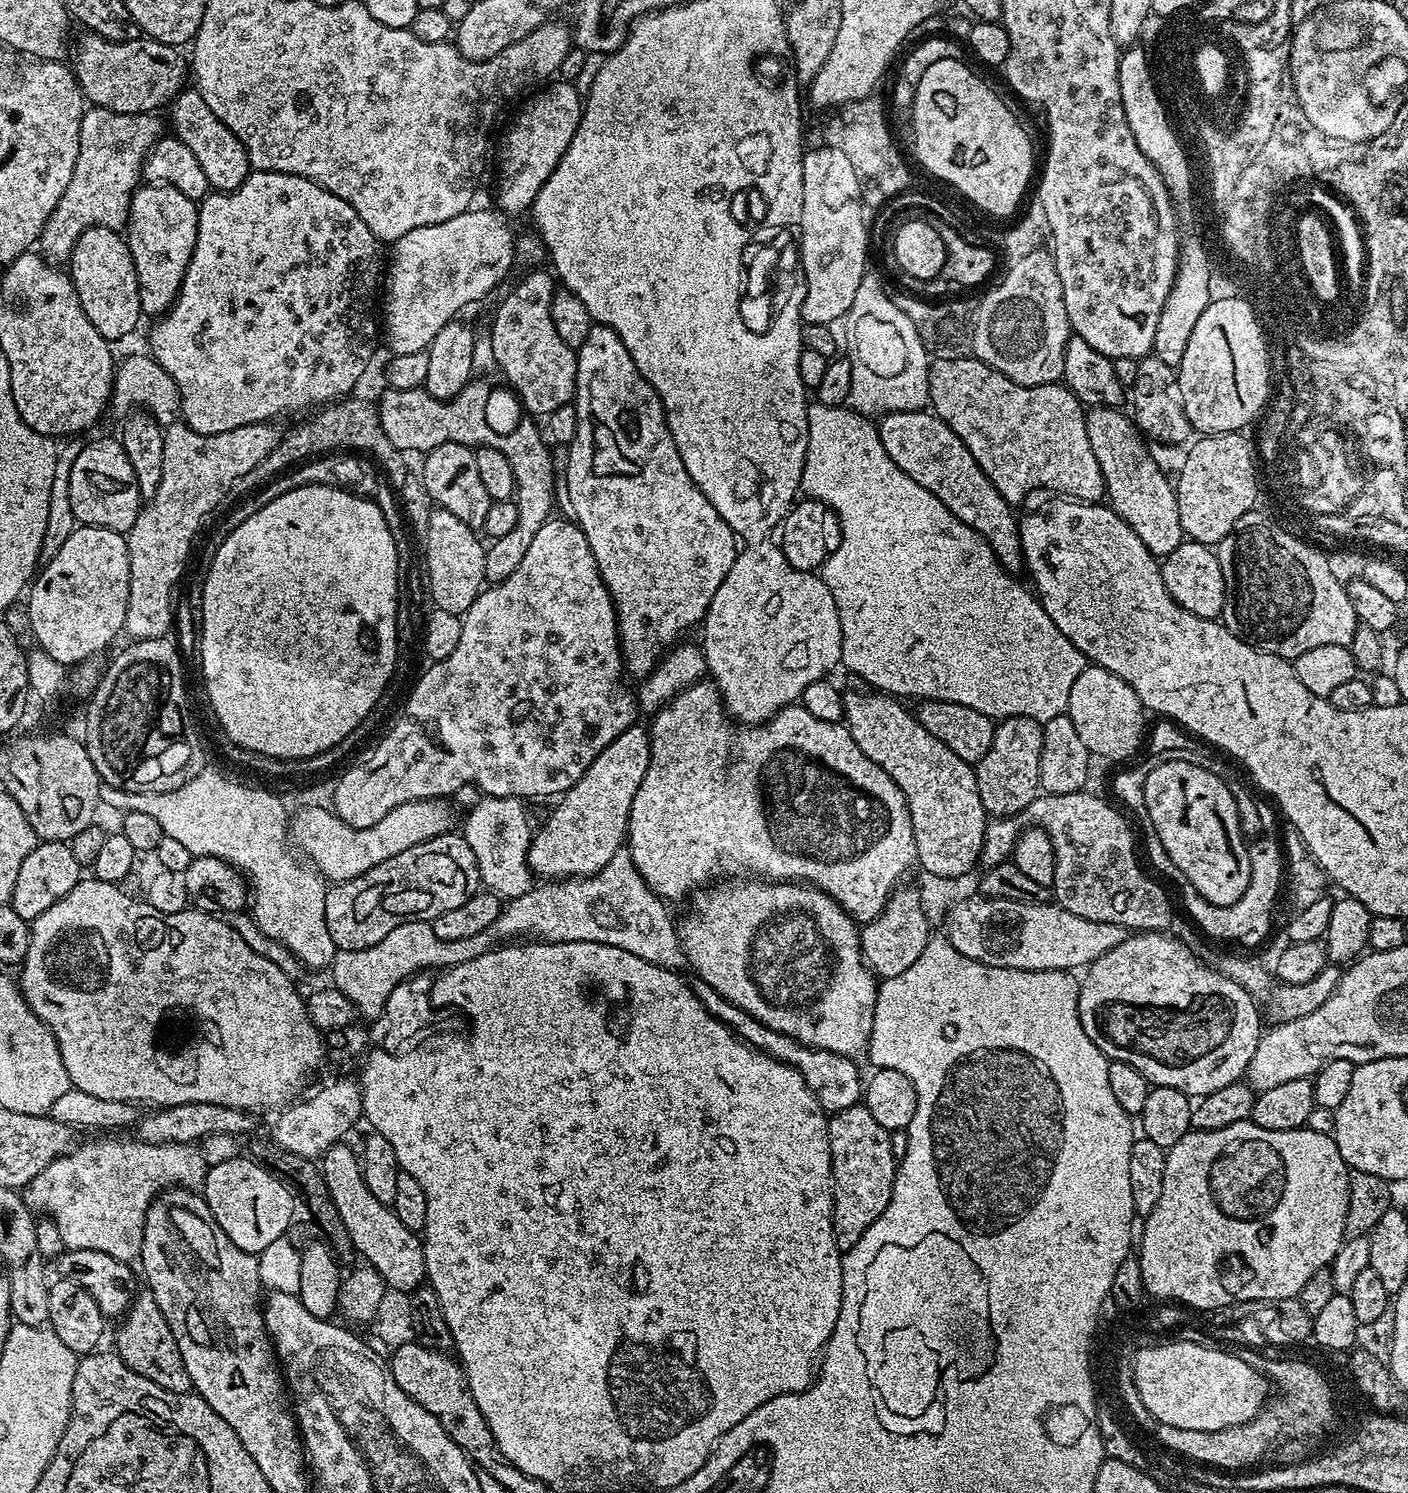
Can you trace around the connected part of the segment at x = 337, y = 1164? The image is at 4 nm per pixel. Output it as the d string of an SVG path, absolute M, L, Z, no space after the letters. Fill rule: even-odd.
M348 1142L330 1146L330 1150L322 1157L322 1171L326 1186L330 1190L330 1198L334 1206L338 1206L338 1214L342 1214L342 1226L346 1226L346 1234L350 1234L353 1249L368 1259L365 1260L367 1267L378 1270L389 1289L407 1294L415 1292L426 1280L426 1262L421 1237L406 1230L406 1226L398 1222L391 1207L378 1202L378 1198L374 1198L374 1194L366 1190L357 1149L352 1149Z

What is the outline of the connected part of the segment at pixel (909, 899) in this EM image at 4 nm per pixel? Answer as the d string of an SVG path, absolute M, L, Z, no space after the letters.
M897 888L889 896L879 915L861 927L860 952L863 954L864 963L875 977L897 977L918 960L931 934L932 928L921 908L918 890Z

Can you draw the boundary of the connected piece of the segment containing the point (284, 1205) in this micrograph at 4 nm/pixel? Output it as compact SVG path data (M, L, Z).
M241 1156L220 1160L213 1168L211 1165L204 1173L202 1195L210 1214L218 1226L222 1226L222 1234L226 1234L238 1250L259 1254L270 1246L270 1242L285 1239L286 1233L293 1227L294 1193L277 1173L268 1171L251 1158Z

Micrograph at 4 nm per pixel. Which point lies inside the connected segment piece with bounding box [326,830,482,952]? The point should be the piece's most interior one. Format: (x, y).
(436, 875)

